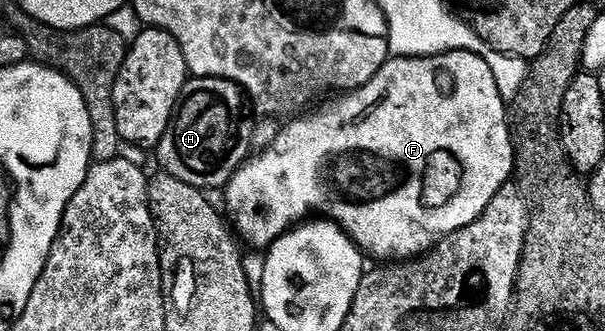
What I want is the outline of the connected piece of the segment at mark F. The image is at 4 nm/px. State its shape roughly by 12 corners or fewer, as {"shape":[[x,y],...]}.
{"shape":[[390,57],[224,188],[268,249],[311,211],[408,261],[515,171],[491,65]]}

